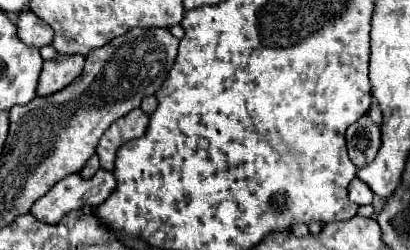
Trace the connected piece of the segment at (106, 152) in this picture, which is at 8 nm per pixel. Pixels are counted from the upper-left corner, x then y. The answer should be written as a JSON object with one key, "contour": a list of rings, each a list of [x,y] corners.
{"contour":[[[134,109],[132,113],[128,113],[124,117],[120,117],[118,121],[114,121],[98,143],[96,153],[100,157],[100,165],[108,171],[114,171],[114,159],[116,159],[118,149],[124,143],[144,135],[146,127],[148,127],[148,115],[142,109]]]}

